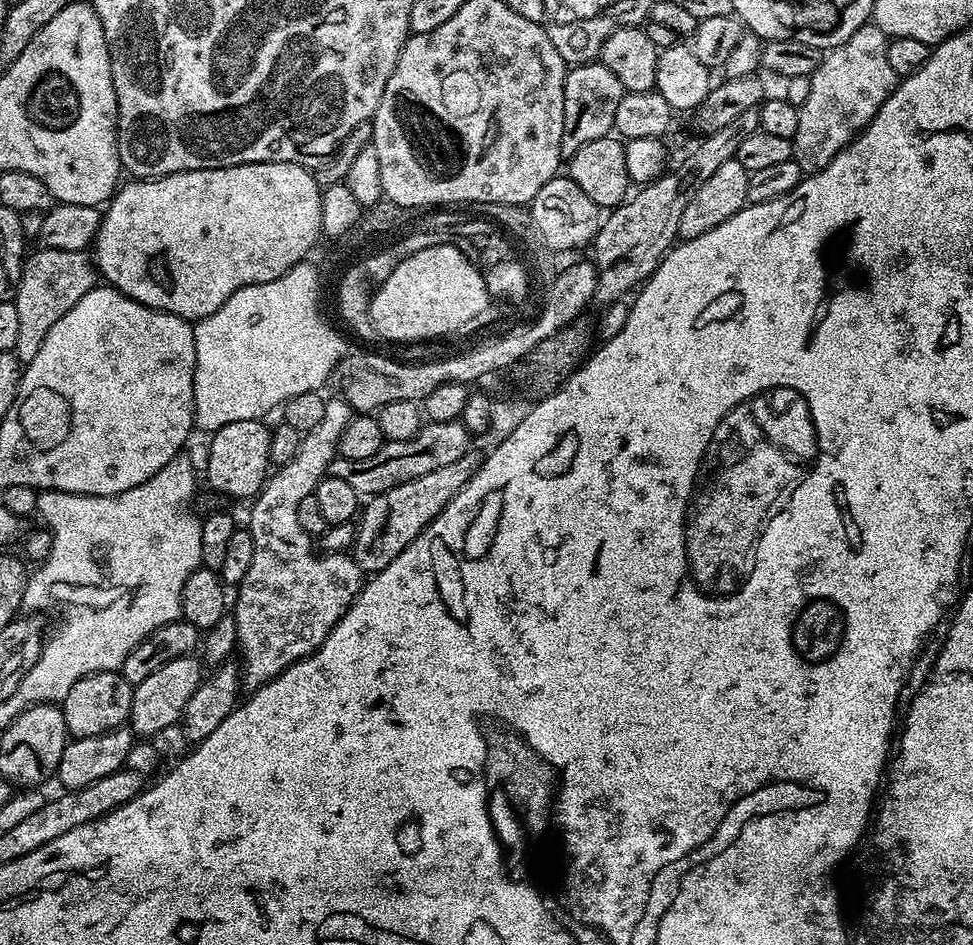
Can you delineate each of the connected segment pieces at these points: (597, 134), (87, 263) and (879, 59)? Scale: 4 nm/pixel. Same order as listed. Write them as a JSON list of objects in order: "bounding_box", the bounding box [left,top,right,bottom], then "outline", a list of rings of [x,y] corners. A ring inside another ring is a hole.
[{"bounding_box":[561,63,624,157],"outline":[[[602,63],[578,64],[565,71],[561,157],[578,154],[586,142],[594,142],[594,138],[602,138],[613,131],[614,114],[624,93],[622,82],[618,82],[618,78],[614,78],[614,74],[610,74],[610,70],[606,70]]]},{"bounding_box":[14,248,98,362],"outline":[[[40,248],[33,256],[31,253],[24,261],[14,301],[18,306],[16,359],[21,362],[32,360],[42,347],[42,338],[50,334],[50,326],[54,326],[54,322],[58,322],[58,318],[62,318],[62,314],[66,314],[66,310],[70,310],[74,302],[78,302],[78,298],[85,296],[97,284],[98,269],[87,251]]]},{"bounding_box":[792,22,898,174],"outline":[[[874,22],[863,24],[842,46],[823,53],[818,70],[811,74],[810,95],[798,114],[798,134],[794,134],[792,154],[804,174],[822,170],[848,147],[896,89],[898,77],[886,59],[889,37]]]}]

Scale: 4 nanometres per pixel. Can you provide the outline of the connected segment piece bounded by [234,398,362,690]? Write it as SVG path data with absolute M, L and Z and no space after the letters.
M328 398L325 399L324 405L326 410L322 413L318 426L301 435L298 454L294 454L290 462L279 465L264 481L260 493L251 501L252 513L248 516L246 527L254 538L254 559L250 562L246 578L238 586L237 592L240 593L237 594L236 600L234 596L234 615L238 630L238 656L244 659L242 680L245 685L248 683L249 689L252 690L260 688L267 680L273 680L294 662L305 660L311 652L317 652L322 642L326 642L330 630L334 630L334 626L346 614L346 610L356 601L356 595L362 587L360 567L351 555L326 552L318 548L316 552L315 546L312 545L315 544L313 537L308 536L298 522L298 502L313 495L318 482L328 475L328 467L339 453L342 434L354 415L353 408L344 399Z

